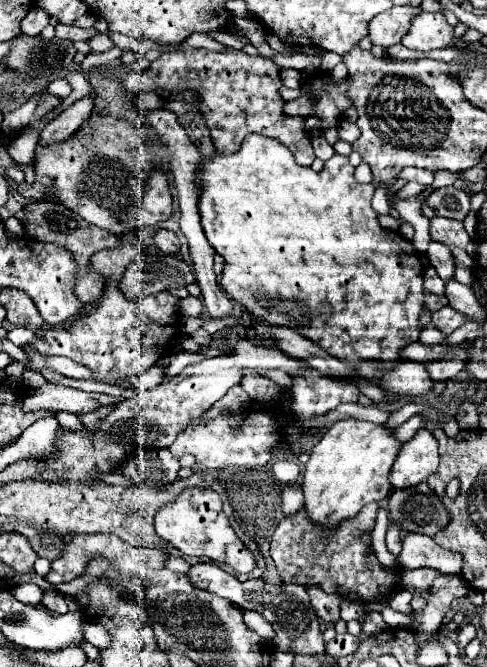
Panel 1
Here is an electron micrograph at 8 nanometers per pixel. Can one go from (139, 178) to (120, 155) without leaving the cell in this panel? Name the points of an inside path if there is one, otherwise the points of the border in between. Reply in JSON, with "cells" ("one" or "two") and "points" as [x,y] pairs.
{"cells":"one","points":[[130,166]]}

